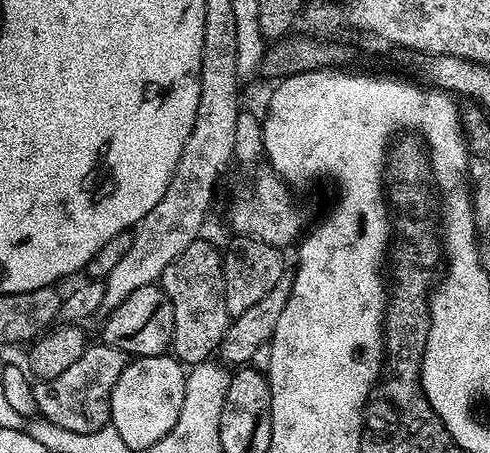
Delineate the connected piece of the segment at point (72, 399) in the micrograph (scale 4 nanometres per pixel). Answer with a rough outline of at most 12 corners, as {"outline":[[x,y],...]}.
{"outline":[[103,342],[32,385],[43,419],[90,434],[112,419],[127,352]]}

